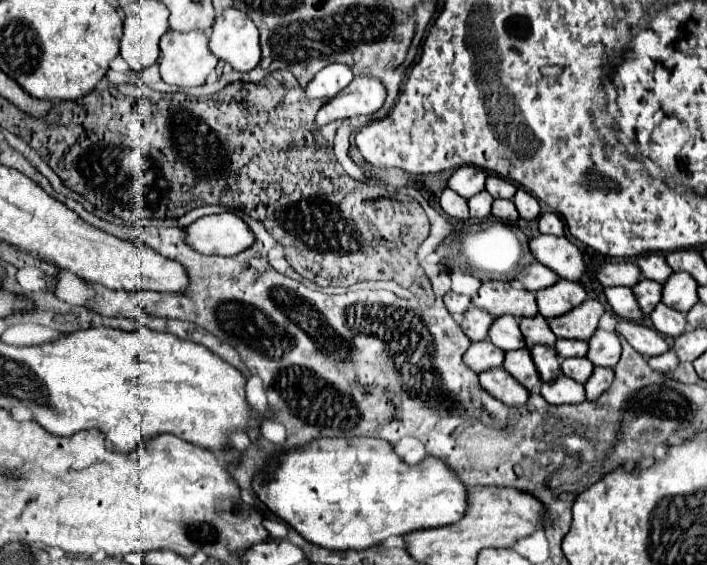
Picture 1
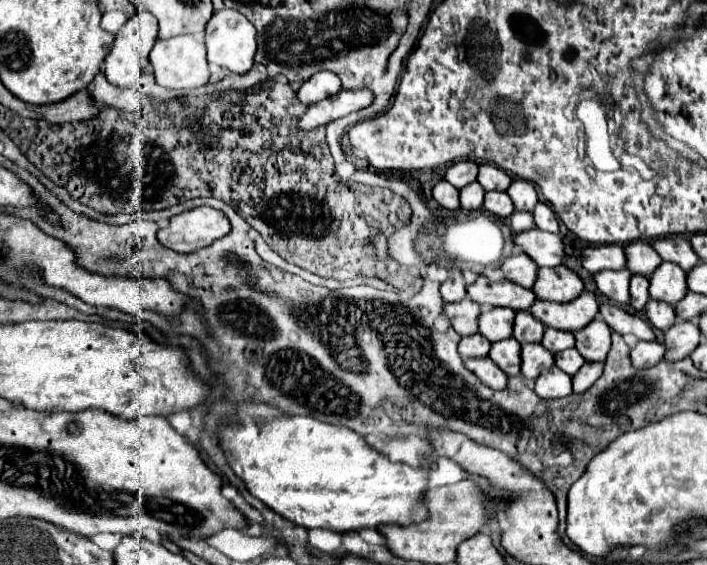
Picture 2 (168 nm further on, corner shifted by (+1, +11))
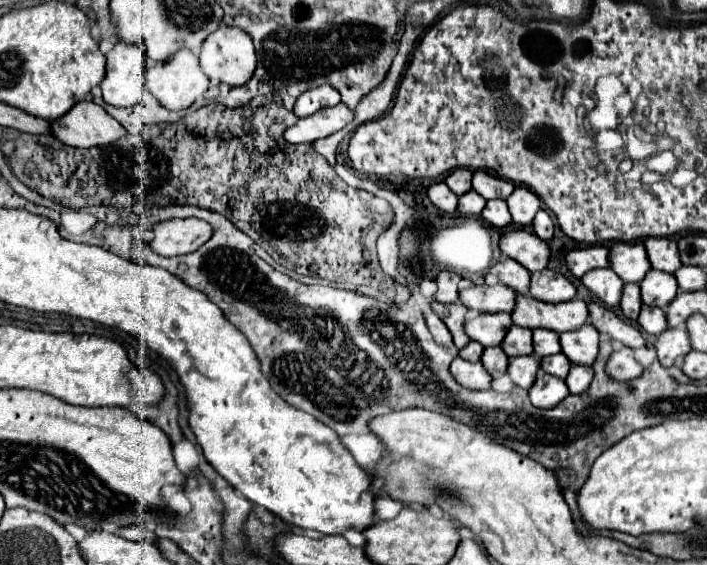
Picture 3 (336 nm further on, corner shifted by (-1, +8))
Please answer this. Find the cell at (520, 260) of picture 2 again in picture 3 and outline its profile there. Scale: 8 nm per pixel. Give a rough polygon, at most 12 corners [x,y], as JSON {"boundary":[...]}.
{"boundary":[[512,259],[488,271],[502,285],[528,295],[530,273]]}

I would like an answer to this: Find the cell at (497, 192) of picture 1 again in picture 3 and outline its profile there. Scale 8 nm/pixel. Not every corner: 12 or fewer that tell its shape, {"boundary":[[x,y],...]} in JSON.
{"boundary":[[474,171],[472,189],[484,199],[508,199],[514,183]]}

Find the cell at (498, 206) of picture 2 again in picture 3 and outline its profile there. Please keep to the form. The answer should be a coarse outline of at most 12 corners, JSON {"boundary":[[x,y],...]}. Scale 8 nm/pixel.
{"boundary":[[502,199],[486,201],[482,217],[492,227],[512,223]]}

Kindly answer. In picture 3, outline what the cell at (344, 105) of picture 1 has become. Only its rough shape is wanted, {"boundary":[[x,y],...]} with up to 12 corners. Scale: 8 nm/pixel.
{"boundary":[[344,107],[316,111],[302,117],[284,133],[294,145],[312,143],[336,133],[354,119]]}

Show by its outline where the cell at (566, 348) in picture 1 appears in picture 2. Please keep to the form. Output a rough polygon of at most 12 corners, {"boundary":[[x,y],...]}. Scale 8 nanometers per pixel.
{"boundary":[[546,328],[542,342],[552,354],[574,348],[574,336]]}

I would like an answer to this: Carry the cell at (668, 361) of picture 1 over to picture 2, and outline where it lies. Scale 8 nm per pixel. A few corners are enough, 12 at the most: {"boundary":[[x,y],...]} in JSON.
{"boundary":[[638,342],[630,350],[634,368],[662,360],[662,344]]}

